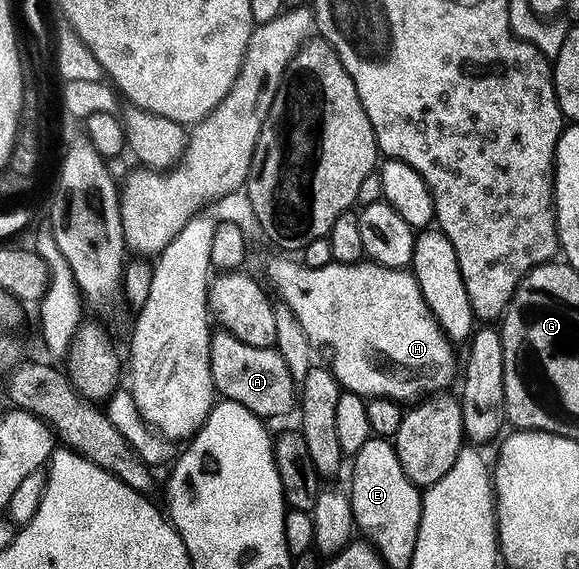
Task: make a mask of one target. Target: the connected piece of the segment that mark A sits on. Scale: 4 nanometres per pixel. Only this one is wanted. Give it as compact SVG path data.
M218 330L210 338L210 365L215 393L240 402L252 414L263 418L282 416L296 404L296 381L277 348L257 348L240 342L231 332Z

